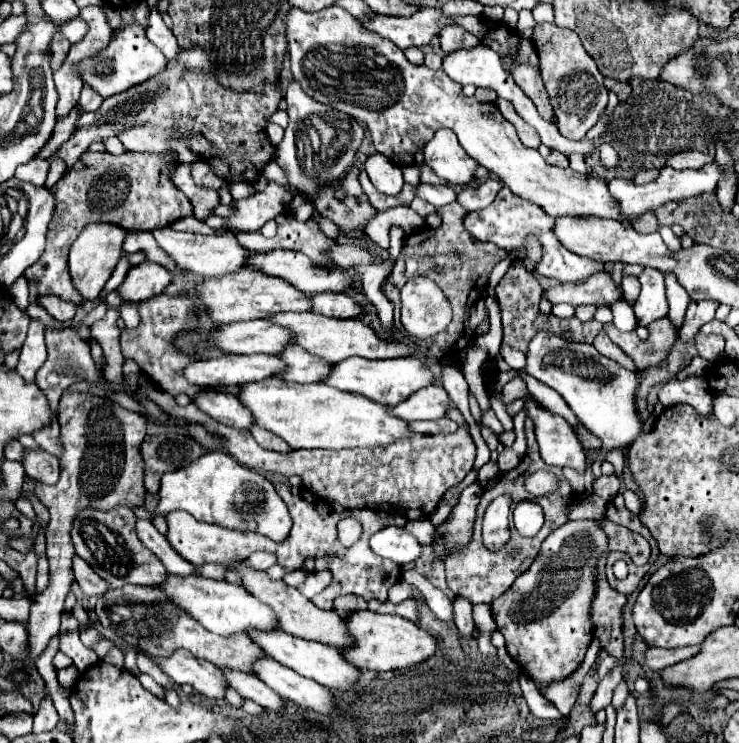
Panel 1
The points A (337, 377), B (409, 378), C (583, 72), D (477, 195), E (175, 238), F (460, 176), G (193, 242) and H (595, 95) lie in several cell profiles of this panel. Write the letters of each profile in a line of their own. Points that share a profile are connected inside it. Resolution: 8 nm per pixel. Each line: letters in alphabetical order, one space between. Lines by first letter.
A B
C H
D
E G
F

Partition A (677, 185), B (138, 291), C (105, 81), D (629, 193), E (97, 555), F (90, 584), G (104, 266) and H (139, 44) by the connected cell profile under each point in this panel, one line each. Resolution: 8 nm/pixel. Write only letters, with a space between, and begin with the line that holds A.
A D
B
C H
E
F
G

